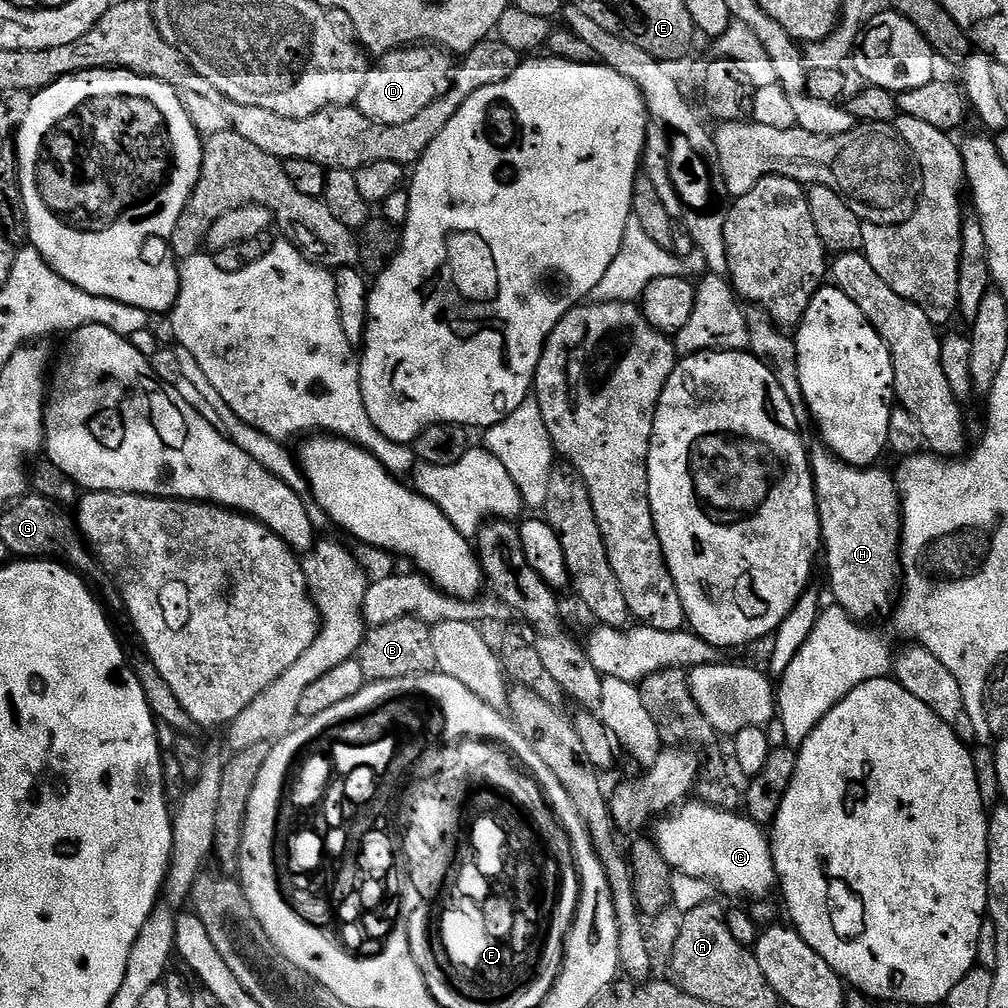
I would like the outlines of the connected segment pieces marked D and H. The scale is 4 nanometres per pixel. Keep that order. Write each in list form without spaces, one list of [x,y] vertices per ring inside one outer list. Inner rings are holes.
[[[405,46],[383,53],[377,59],[380,61],[365,71],[354,107],[366,114],[366,118],[379,124],[405,124],[418,118],[418,114],[431,106],[449,83],[450,67],[448,68],[447,58],[449,59],[436,46]]]
[[[817,446],[810,452],[810,467],[812,470],[812,479],[816,481],[816,512],[820,516],[820,534],[822,537],[822,560],[828,563],[828,584],[832,587],[832,596],[837,605],[843,608],[853,620],[857,622],[872,622],[875,616],[880,616],[884,611],[893,607],[891,601],[892,592],[892,571],[896,568],[896,552],[898,553],[902,538],[902,513],[900,510],[900,501],[896,490],[894,476],[891,471],[883,472],[880,466],[869,466],[866,468],[855,468],[847,464],[845,460],[839,460],[832,455],[827,448]]]

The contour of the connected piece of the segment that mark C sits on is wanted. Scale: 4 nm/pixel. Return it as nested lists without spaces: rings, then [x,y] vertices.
[[[684,802],[679,805],[671,813],[672,817],[668,817],[668,814],[664,814],[660,821],[656,824],[656,845],[654,845],[655,851],[662,854],[662,858],[670,869],[675,870],[677,873],[686,876],[693,876],[696,879],[711,882],[715,887],[720,887],[722,891],[728,896],[756,896],[752,898],[764,898],[768,891],[773,891],[774,885],[777,883],[776,870],[772,865],[772,851],[770,849],[770,840],[766,835],[765,829],[761,825],[757,824],[754,820],[749,820],[747,815],[739,814],[740,816],[735,816],[732,810],[725,810],[723,808],[714,808],[711,804],[705,804],[703,802],[695,802],[696,804],[688,804],[689,802]]]

